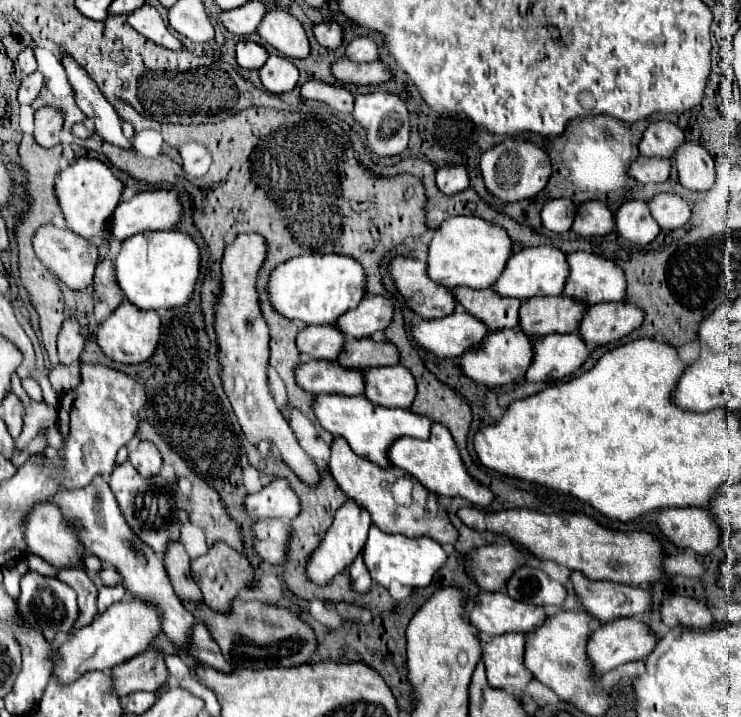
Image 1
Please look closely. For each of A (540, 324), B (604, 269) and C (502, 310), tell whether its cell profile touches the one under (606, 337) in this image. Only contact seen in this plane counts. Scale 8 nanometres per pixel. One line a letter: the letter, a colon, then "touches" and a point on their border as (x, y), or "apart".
A: touches (581, 318)
B: touches (605, 302)
C: apart

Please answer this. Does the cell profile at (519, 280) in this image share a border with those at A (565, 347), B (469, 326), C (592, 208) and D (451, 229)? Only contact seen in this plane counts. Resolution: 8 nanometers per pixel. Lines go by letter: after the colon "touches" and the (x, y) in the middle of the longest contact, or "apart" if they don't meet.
A: apart
B: apart
C: apart
D: touches (502, 270)

